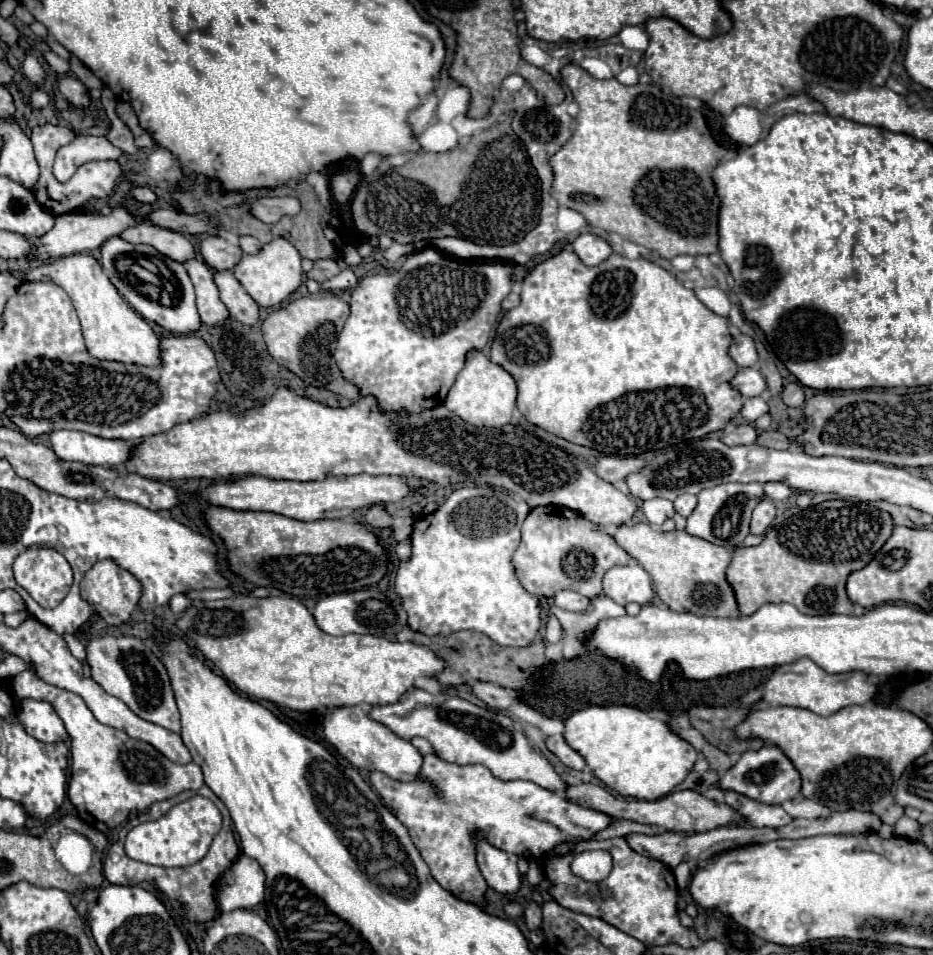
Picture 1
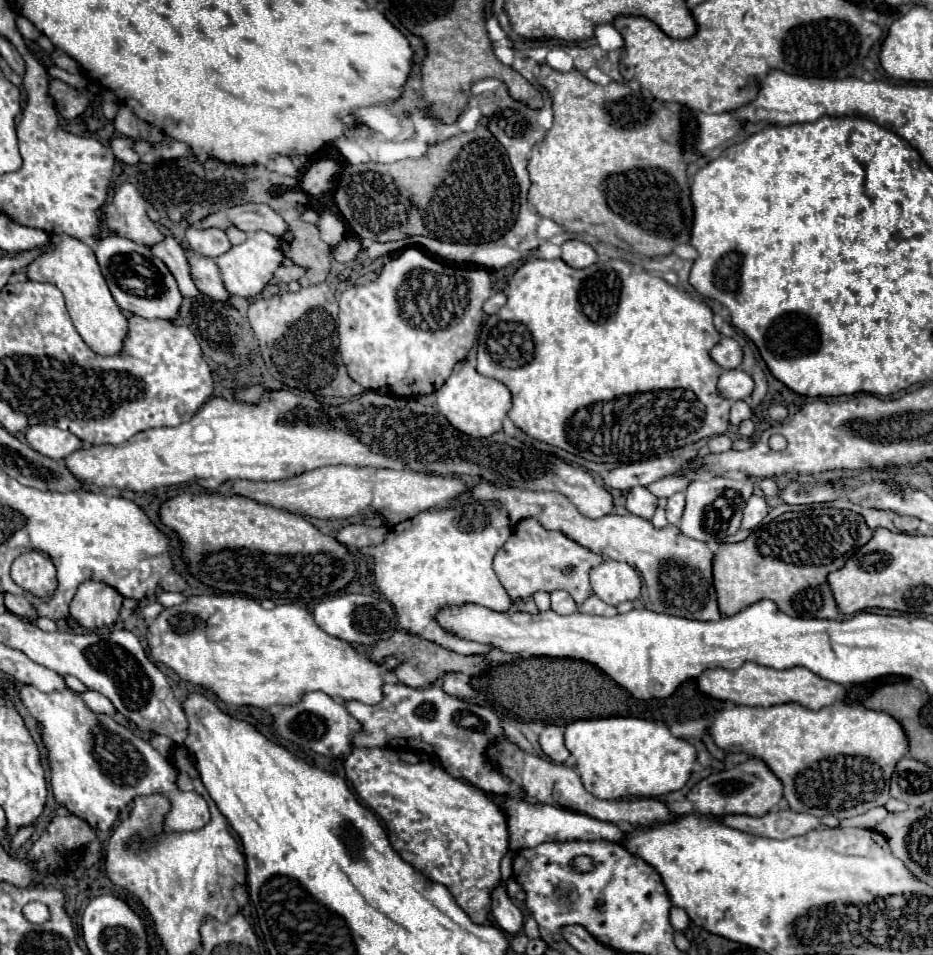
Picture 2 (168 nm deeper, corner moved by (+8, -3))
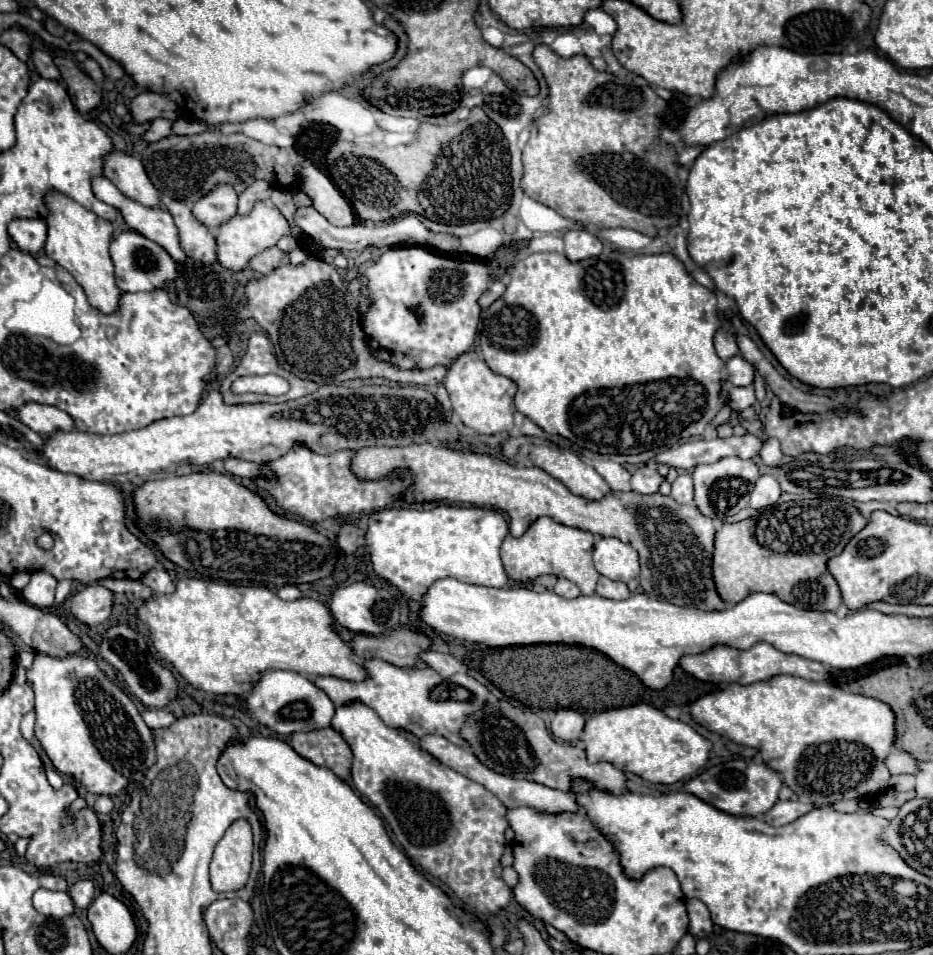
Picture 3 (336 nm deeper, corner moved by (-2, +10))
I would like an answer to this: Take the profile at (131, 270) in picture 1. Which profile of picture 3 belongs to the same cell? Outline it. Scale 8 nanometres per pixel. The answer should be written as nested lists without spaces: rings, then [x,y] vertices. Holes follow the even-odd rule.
[[[134,230],[122,232],[112,240],[110,256],[116,268],[116,284],[122,292],[154,292],[156,288],[166,288],[178,278],[178,268],[172,256],[168,256],[168,252],[160,248],[160,244]]]

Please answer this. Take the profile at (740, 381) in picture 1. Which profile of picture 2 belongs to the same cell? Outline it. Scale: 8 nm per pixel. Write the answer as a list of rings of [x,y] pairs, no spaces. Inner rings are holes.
[[[732,369],[732,371],[724,371],[720,375],[720,381],[718,381],[718,391],[726,397],[726,399],[732,399],[732,401],[738,401],[738,399],[748,399],[750,393],[754,389],[754,381],[748,373],[744,373],[742,369]]]

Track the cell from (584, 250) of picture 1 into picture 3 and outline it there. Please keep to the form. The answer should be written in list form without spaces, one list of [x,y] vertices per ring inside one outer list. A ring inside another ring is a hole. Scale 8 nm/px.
[[[570,230],[564,234],[564,254],[572,262],[598,256],[602,252],[602,240],[586,230]]]

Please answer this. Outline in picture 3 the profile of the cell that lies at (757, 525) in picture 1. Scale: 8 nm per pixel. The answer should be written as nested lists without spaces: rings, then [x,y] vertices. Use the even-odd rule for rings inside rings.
[[[770,474],[760,476],[758,482],[756,482],[756,486],[754,486],[754,490],[752,490],[750,506],[754,510],[764,510],[764,508],[776,504],[778,498],[780,498],[780,494],[782,494],[782,490],[780,490],[780,486],[778,486],[778,482],[776,482],[774,476],[770,476]]]

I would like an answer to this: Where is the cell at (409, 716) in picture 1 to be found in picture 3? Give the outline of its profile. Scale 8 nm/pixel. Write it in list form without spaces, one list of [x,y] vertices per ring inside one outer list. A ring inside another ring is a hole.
[[[366,660],[368,680],[364,682],[348,682],[340,678],[314,678],[314,684],[322,688],[336,706],[362,702],[372,708],[386,726],[402,728],[422,738],[426,734],[440,734],[448,738],[452,744],[460,748],[468,748],[468,742],[460,736],[460,728],[464,728],[470,714],[478,712],[488,704],[490,690],[476,682],[468,674],[454,674],[450,678],[442,678],[438,672],[432,672],[428,666],[418,668],[398,668],[384,660]]]

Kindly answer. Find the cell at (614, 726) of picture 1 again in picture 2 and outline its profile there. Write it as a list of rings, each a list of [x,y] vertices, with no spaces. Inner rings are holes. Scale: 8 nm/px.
[[[636,717],[574,721],[566,727],[566,747],[576,757],[582,785],[600,799],[660,797],[686,785],[696,749],[670,733],[666,725]]]

